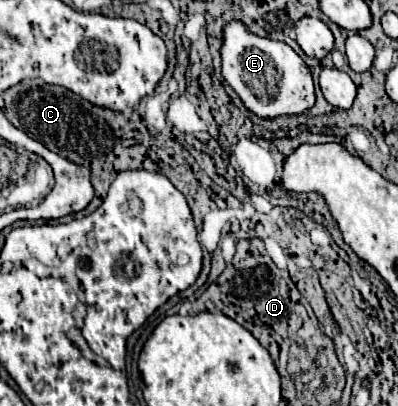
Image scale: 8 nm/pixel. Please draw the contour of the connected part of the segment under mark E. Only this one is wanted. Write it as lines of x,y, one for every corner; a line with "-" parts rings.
228,22
224,28
222,76
258,118
298,116
316,104
314,80
306,62
288,44
258,38
240,22

